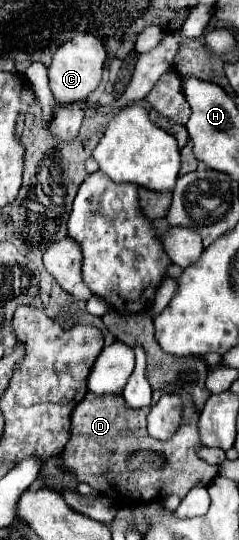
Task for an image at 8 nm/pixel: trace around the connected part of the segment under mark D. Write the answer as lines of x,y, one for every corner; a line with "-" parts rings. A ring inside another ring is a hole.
89,392
71,414
71,438
61,454
63,466
75,474
77,482
89,484
91,488
107,496
117,508
127,506
125,490
131,500
159,500
163,498
163,494
177,494
185,498
191,488
209,486
211,480
217,476
217,466
211,466
197,456
197,446
201,444
197,432
199,412
195,410
191,396
187,396
185,392
181,394
181,400
181,428
175,432
173,438
161,442
153,440
145,430
149,408
131,408
121,394
95,396
-
139,450
163,456
163,466
147,464
143,468
129,468
129,456

